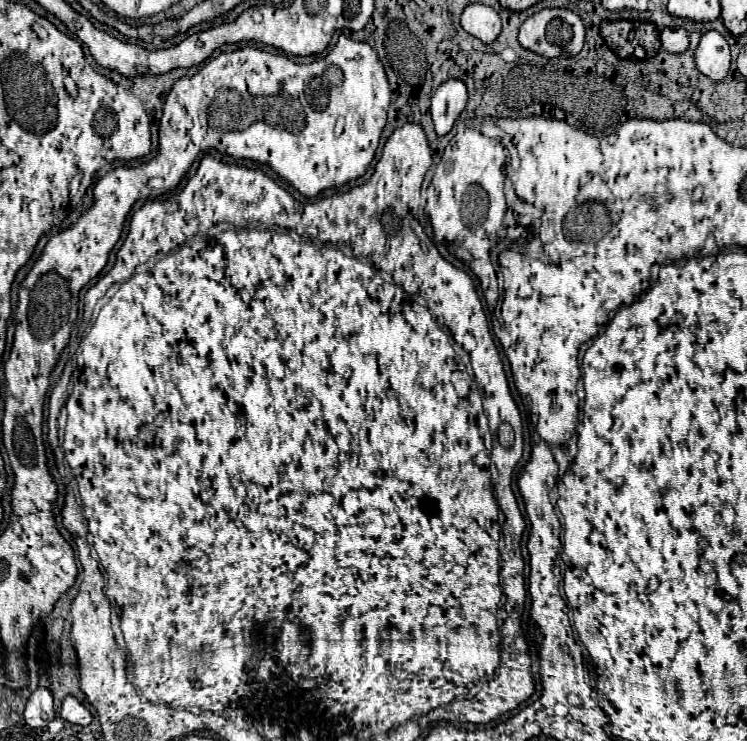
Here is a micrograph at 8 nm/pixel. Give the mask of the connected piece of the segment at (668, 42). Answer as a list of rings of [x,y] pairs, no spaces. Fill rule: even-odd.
[[[669,29],[661,31],[661,45],[669,53],[685,53],[689,47],[689,37],[685,29]]]

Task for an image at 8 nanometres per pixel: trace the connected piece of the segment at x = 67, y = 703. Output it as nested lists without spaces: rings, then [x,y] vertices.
[[[65,697],[63,699],[63,705],[61,705],[61,711],[59,711],[59,717],[73,723],[73,725],[89,725],[91,723],[91,713],[87,707],[83,707],[75,697]]]

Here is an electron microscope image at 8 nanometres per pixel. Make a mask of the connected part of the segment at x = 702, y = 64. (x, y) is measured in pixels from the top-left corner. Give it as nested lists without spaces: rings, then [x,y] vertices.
[[[707,31],[701,37],[699,47],[695,51],[697,69],[703,75],[707,75],[713,83],[719,83],[727,77],[729,63],[731,63],[729,43],[717,31]]]

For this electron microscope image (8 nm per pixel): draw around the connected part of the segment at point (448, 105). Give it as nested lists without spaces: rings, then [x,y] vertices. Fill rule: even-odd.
[[[449,79],[431,97],[431,117],[439,137],[447,135],[467,105],[467,89],[459,79]]]

